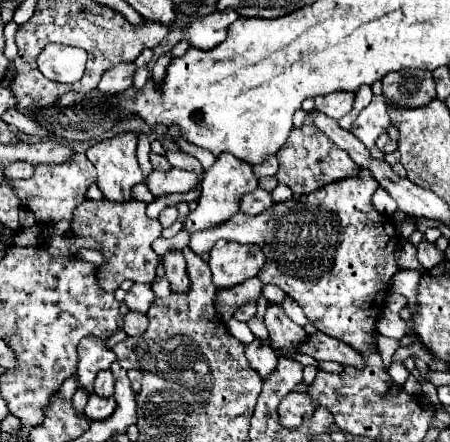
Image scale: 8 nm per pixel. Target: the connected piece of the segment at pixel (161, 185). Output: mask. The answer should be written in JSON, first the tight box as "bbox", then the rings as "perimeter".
{"bbox":[144,168,198,196],"perimeter":[[[172,168],[168,172],[152,170],[144,182],[154,196],[172,194],[172,192],[188,192],[190,188],[198,186],[198,178],[194,172],[186,172],[178,168]]]}

